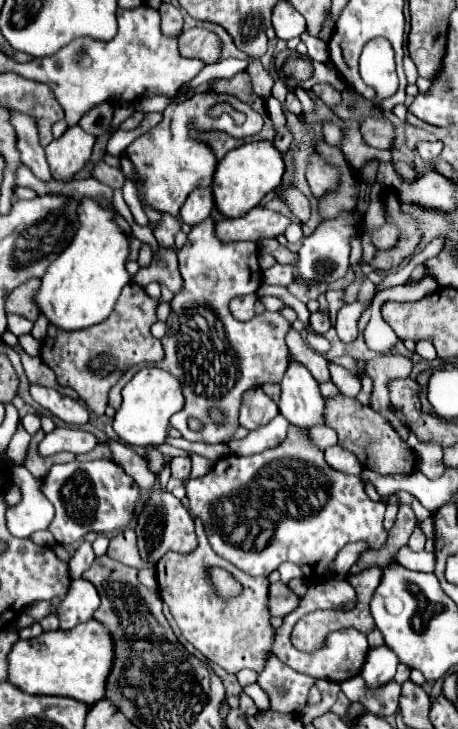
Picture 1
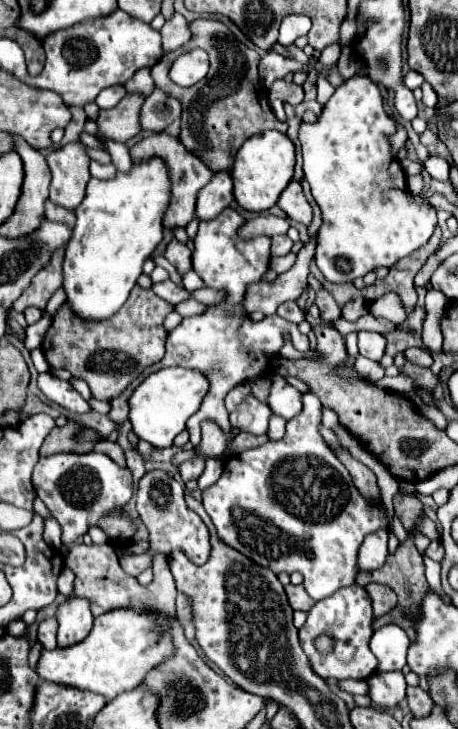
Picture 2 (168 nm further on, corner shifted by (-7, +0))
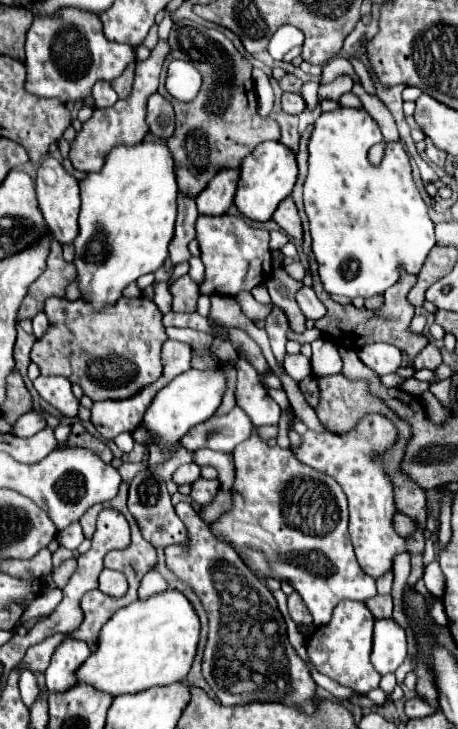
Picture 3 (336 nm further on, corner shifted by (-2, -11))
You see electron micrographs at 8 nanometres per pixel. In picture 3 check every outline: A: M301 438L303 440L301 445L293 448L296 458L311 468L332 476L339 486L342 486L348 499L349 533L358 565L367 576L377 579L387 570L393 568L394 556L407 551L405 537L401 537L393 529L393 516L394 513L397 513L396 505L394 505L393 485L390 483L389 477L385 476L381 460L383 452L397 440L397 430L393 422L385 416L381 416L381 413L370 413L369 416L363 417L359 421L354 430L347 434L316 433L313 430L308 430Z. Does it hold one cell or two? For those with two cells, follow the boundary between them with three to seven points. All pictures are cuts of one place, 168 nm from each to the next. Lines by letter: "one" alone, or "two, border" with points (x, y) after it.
A: one

